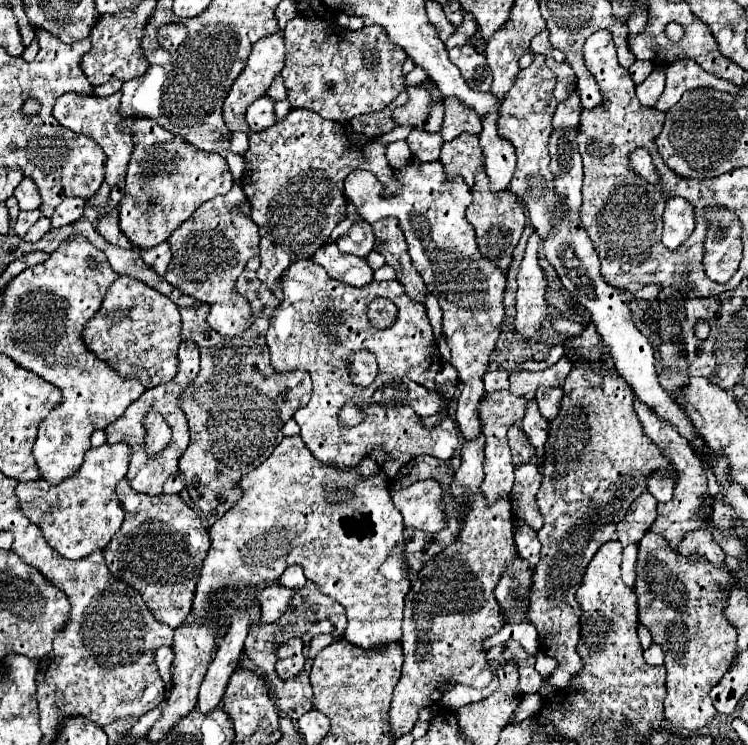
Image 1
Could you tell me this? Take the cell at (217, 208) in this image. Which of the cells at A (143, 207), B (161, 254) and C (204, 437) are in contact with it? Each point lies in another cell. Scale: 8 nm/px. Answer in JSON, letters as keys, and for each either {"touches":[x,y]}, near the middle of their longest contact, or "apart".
{"A":{"touches":[198,206]},"B":{"touches":[170,257]},"C":{"touches":[208,309]}}

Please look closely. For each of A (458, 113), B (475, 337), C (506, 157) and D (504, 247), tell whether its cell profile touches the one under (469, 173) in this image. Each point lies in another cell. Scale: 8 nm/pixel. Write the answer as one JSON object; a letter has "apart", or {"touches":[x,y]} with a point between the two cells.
{"A":{"touches":[460,134]},"B":{"touches":[454,178]},"C":{"touches":[482,152]},"D":{"touches":[476,176]}}

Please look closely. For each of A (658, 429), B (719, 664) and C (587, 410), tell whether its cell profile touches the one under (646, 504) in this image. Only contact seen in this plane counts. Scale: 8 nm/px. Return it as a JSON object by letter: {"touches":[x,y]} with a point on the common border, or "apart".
{"A":{"touches":[655,517]},"B":{"touches":[643,535]},"C":{"touches":[625,514]}}

